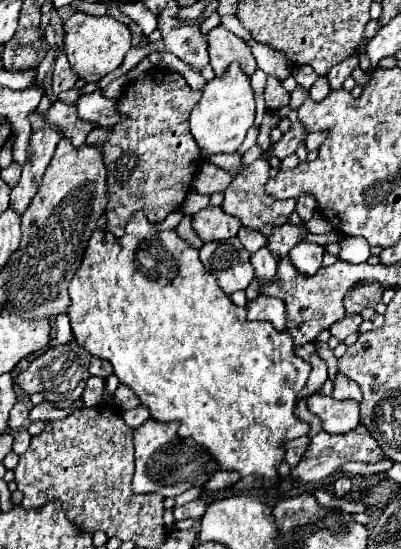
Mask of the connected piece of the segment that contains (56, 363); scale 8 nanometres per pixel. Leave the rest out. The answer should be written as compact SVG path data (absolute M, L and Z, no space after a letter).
M72 339L70 345L52 347L46 353L42 353L40 357L36 357L30 363L30 367L18 375L16 383L24 393L40 391L44 395L44 399L48 399L54 405L58 405L62 401L76 401L82 397L86 381L90 379L90 373L88 373L90 359L92 359L92 355L86 353L86 349L82 349L82 345L76 345L76 341Z

